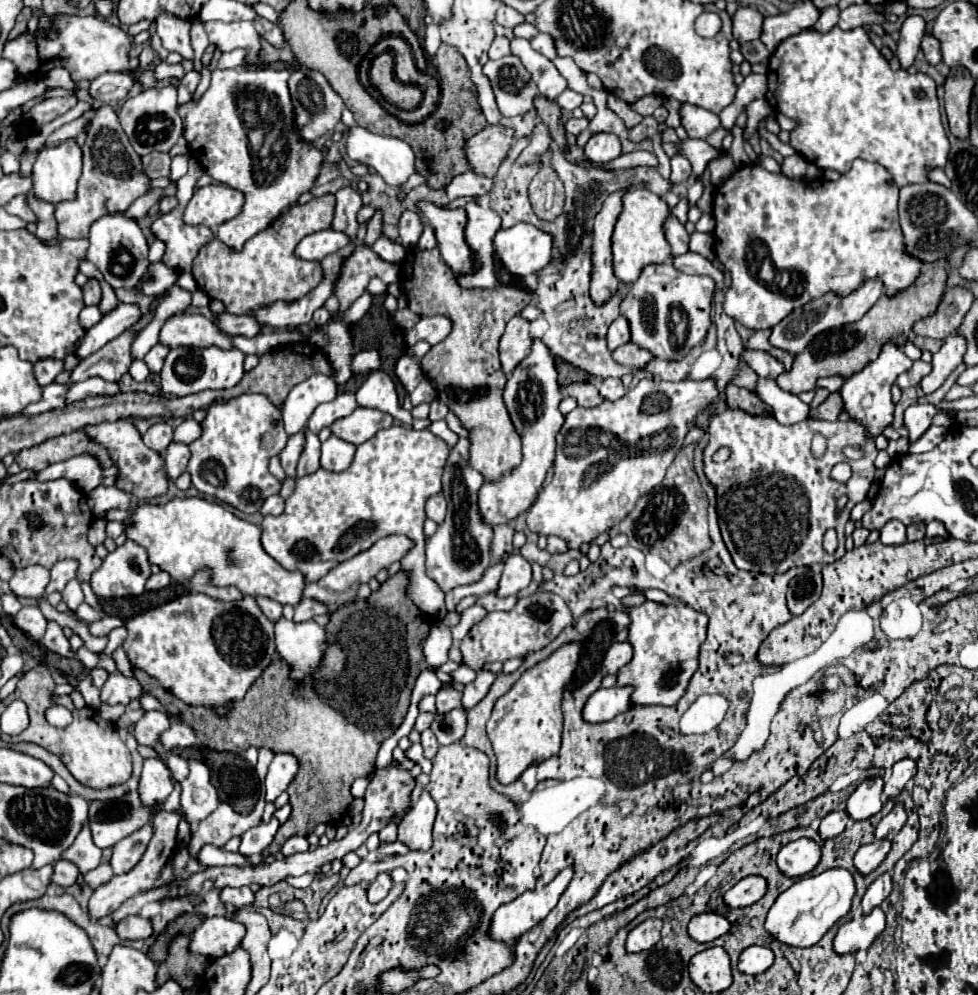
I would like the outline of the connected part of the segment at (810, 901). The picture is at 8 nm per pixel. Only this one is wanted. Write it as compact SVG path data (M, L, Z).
M828 869L814 877L804 877L794 883L790 889L780 893L766 917L766 931L780 943L790 947L812 947L816 945L826 931L836 925L848 911L852 897L856 893L854 879L846 869Z

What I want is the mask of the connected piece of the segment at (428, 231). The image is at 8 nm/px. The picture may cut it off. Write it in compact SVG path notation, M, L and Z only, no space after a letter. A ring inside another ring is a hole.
M424 227L424 233L416 245L416 249L434 249L438 243L436 243L436 233L432 231L432 227Z

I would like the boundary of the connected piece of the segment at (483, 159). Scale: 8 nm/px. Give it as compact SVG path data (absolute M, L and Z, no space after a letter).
M502 125L484 127L480 133L466 141L466 157L470 167L484 177L494 177L500 163L506 159L512 141L514 135L510 127Z

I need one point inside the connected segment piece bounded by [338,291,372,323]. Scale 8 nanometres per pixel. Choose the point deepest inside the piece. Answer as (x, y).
(362, 304)

